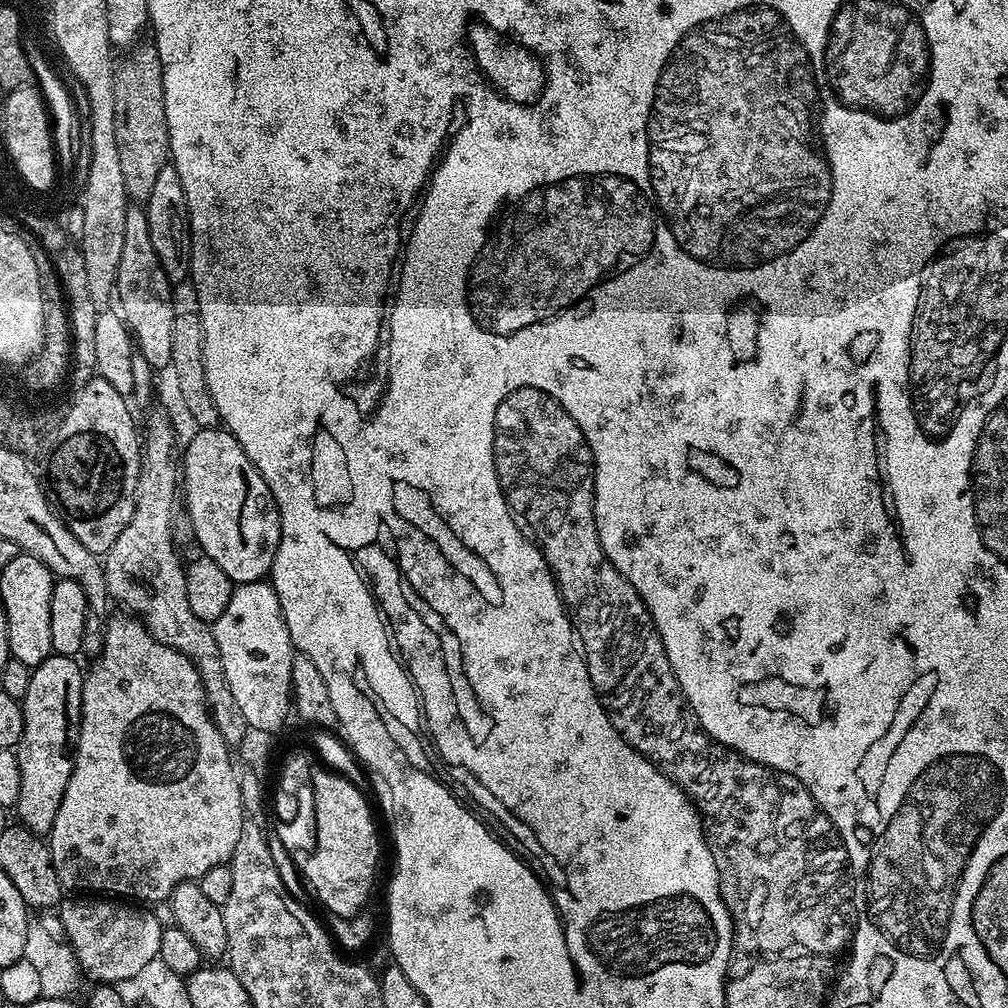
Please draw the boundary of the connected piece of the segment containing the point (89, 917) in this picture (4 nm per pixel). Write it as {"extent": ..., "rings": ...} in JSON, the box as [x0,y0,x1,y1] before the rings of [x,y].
{"extent":[58,898,164,986],"rings":[[[116,898],[65,899],[59,905],[58,915],[65,927],[67,942],[75,949],[81,965],[100,968],[101,981],[113,986],[119,980],[132,982],[142,966],[160,955],[160,939],[164,933],[152,910]]]}

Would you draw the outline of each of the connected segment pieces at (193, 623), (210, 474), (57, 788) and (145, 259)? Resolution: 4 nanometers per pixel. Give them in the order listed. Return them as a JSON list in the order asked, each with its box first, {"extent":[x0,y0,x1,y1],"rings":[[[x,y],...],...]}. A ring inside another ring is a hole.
[{"extent":[103,416,228,738],"rings":[[[152,416],[148,425],[142,428],[142,455],[140,458],[140,473],[136,487],[136,505],[134,518],[126,522],[126,530],[118,534],[114,546],[103,553],[104,577],[108,587],[108,595],[113,601],[121,604],[121,609],[127,610],[131,615],[139,618],[150,630],[150,634],[158,642],[178,650],[186,658],[192,660],[192,665],[198,670],[200,681],[204,683],[204,694],[208,698],[212,720],[216,724],[224,724],[222,738],[228,736],[228,720],[224,720],[224,686],[226,670],[222,670],[222,658],[218,650],[218,642],[214,638],[210,625],[202,622],[190,610],[190,602],[186,599],[186,574],[185,565],[180,564],[178,545],[173,539],[174,517],[172,511],[178,508],[178,444],[176,448],[176,432],[172,424],[164,416]]]},{"extent":[182,427,280,585],"rings":[[[223,427],[201,428],[193,433],[188,445],[182,448],[182,504],[188,507],[186,520],[192,526],[195,543],[200,543],[203,555],[218,562],[233,585],[263,581],[271,573],[280,541],[280,511],[270,494],[270,486],[266,486],[254,462],[246,458],[246,450]]]},{"extent":[14,655,85,834],"rings":[[[51,655],[32,669],[30,686],[24,699],[24,729],[14,751],[18,770],[22,774],[22,790],[14,809],[19,823],[32,832],[47,834],[52,831],[62,794],[66,794],[72,773],[74,745],[82,710],[82,686],[85,673],[80,672],[71,656]]]},{"extent":[115,203,178,370],"rings":[[[129,203],[126,210],[125,235],[122,241],[122,262],[118,262],[115,299],[120,299],[118,311],[131,332],[136,350],[141,352],[154,370],[167,369],[171,365],[170,333],[178,305],[172,301],[173,281],[162,270],[158,254],[150,243],[148,213],[139,203]]]}]

